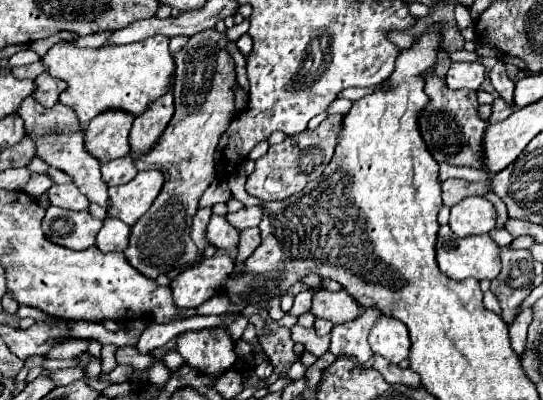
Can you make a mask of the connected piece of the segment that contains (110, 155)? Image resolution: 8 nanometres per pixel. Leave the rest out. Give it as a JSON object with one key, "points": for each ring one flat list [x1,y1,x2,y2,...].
{"points":[[106,110,94,118,86,128,86,150,100,158,102,164,130,154,130,126,134,122,132,114,124,110]]}

